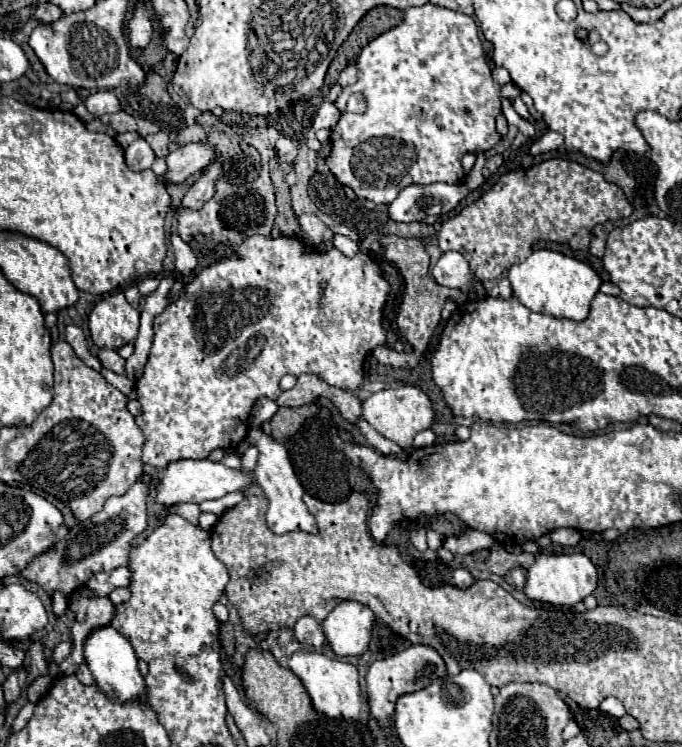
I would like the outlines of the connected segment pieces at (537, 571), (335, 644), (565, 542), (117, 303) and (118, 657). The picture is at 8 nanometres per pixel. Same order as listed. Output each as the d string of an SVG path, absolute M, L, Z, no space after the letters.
M527 541L521 547L525 552L537 556L537 561L527 571L527 583L525 583L525 595L531 601L573 607L587 595L591 595L593 589L597 587L597 569L583 553L544 554L539 551L534 541Z
M341 601L323 621L323 633L335 655L363 655L371 641L373 621L375 615L367 605L357 601Z
M559 528L549 534L551 540L561 546L576 546L582 539L582 534L573 528Z
M123 291L105 295L89 315L89 333L93 345L105 349L121 349L131 343L139 331L139 311L133 309Z
M111 625L91 629L91 633L85 639L85 661L97 681L97 687L103 689L109 697L117 701L129 701L129 699L145 701L145 683L137 669L137 655L127 637L123 637Z

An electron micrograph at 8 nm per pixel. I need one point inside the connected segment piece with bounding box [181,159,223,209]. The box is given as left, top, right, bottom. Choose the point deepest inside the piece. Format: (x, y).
(203, 189)

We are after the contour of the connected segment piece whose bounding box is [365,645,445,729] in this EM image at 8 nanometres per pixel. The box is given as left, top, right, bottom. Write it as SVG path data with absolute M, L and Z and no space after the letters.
M411 645L401 653L395 653L393 657L387 657L383 661L375 661L367 671L367 703L369 713L377 721L379 727L389 729L393 727L393 715L395 715L395 703L401 695L415 693L425 689L433 679L439 679L445 675L445 663L437 651L425 645Z

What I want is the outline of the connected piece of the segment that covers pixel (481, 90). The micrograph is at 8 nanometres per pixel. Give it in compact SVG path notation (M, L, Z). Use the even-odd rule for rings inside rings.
M427 3L427 5L421 5L421 7L411 7L411 9L405 11L405 19L397 27L381 33L379 37L375 37L373 41L369 41L361 49L355 67L357 67L357 83L343 87L339 99L335 101L337 109L341 111L341 119L331 129L331 153L327 157L327 167L337 177L339 183L343 183L345 187L351 187L359 197L369 199L369 201L373 201L377 205L379 203L389 205L399 195L401 189L405 189L407 185L413 185L413 183L419 183L419 185L429 185L429 183L437 183L437 181L451 183L451 185L461 183L463 177L465 177L463 167L461 167L463 155L465 153L475 153L475 155L483 153L483 151L495 147L501 141L501 135L495 129L495 117L501 113L501 101L499 101L501 85L491 77L491 69L489 69L487 61L485 61L485 53L483 53L483 47L481 47L477 25L469 15L463 15L463 13L433 5L433 3ZM351 93L363 93L363 97L367 101L367 111L363 115L347 113L345 105L347 105L347 99L349 99Z

